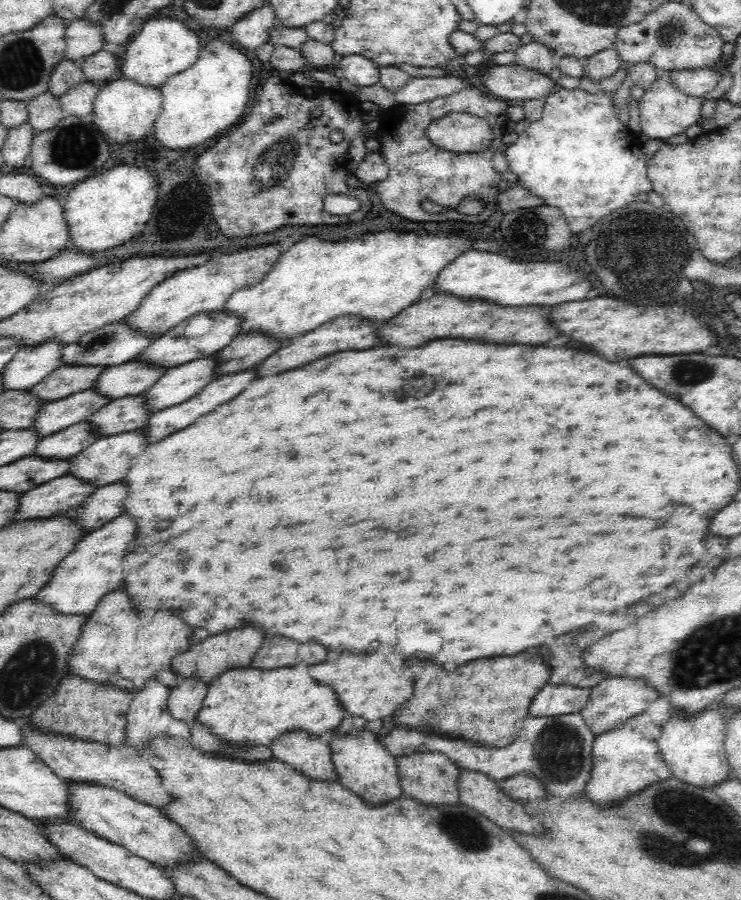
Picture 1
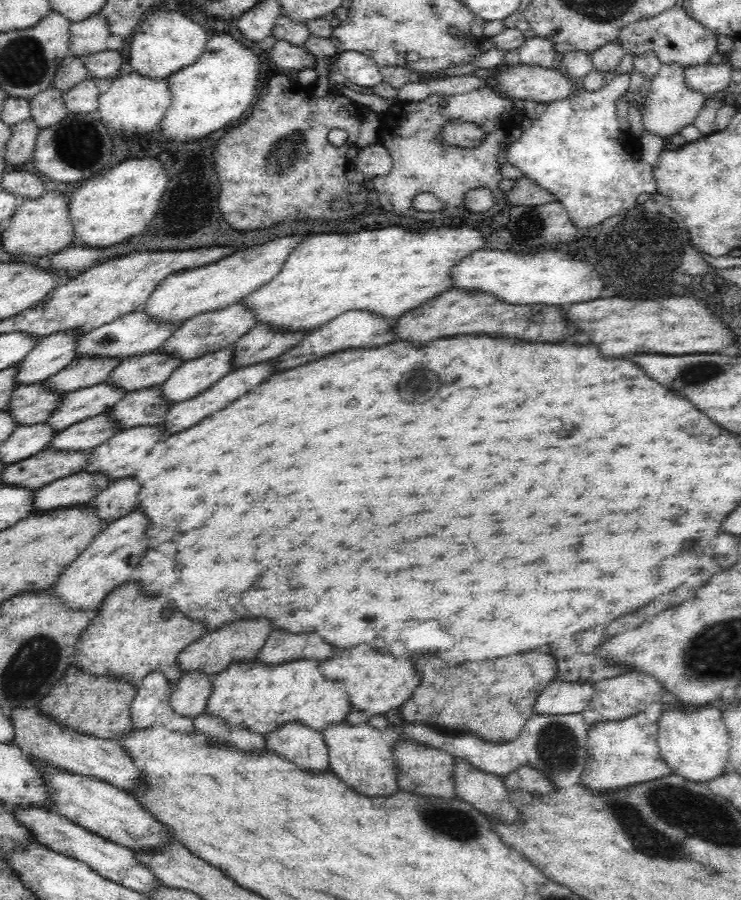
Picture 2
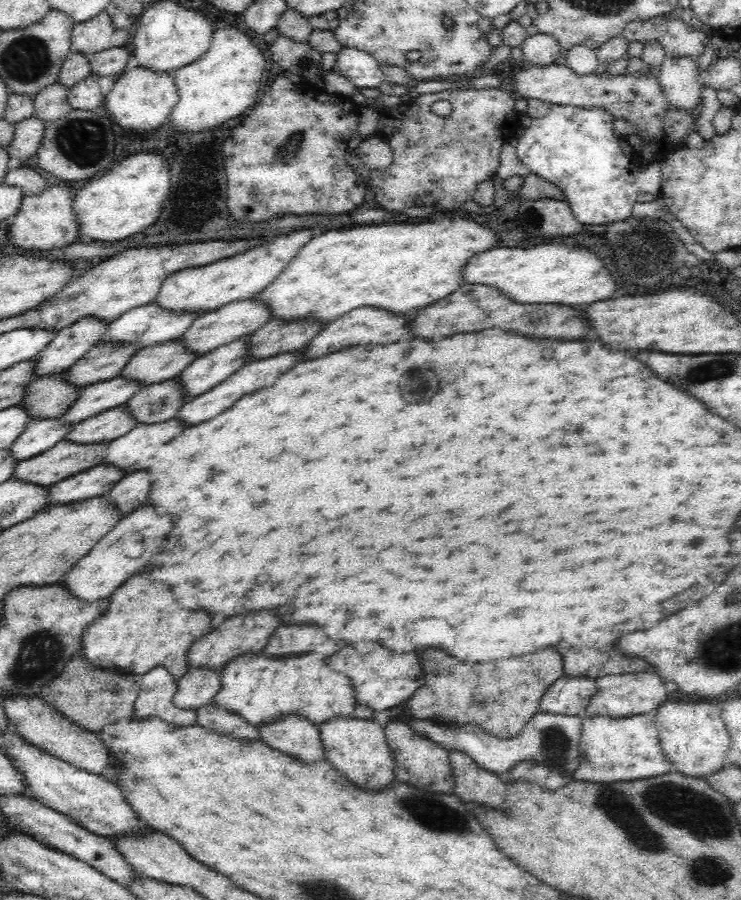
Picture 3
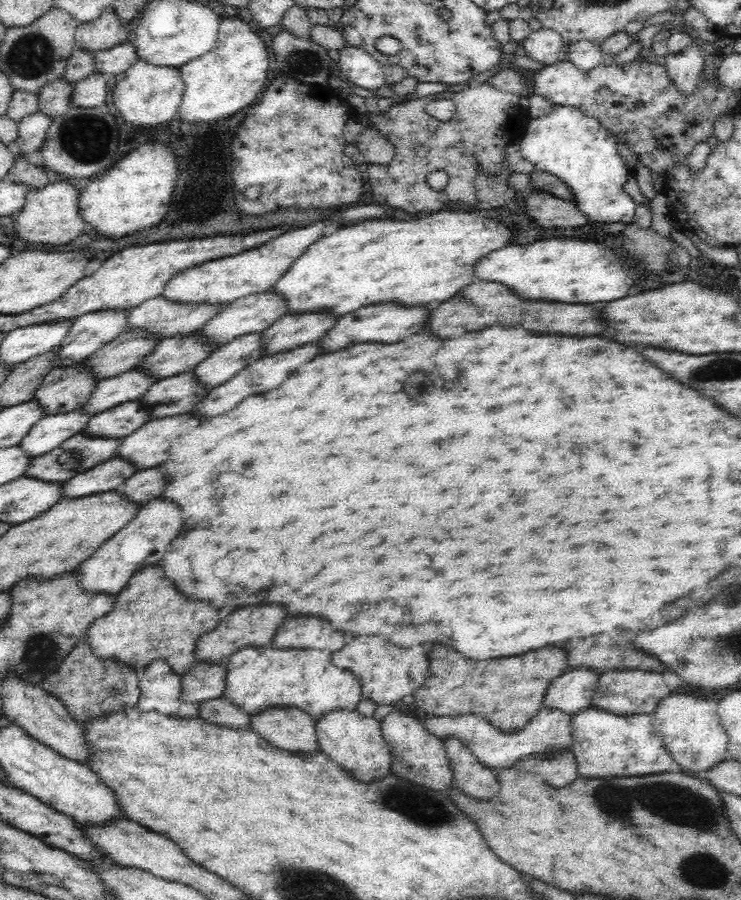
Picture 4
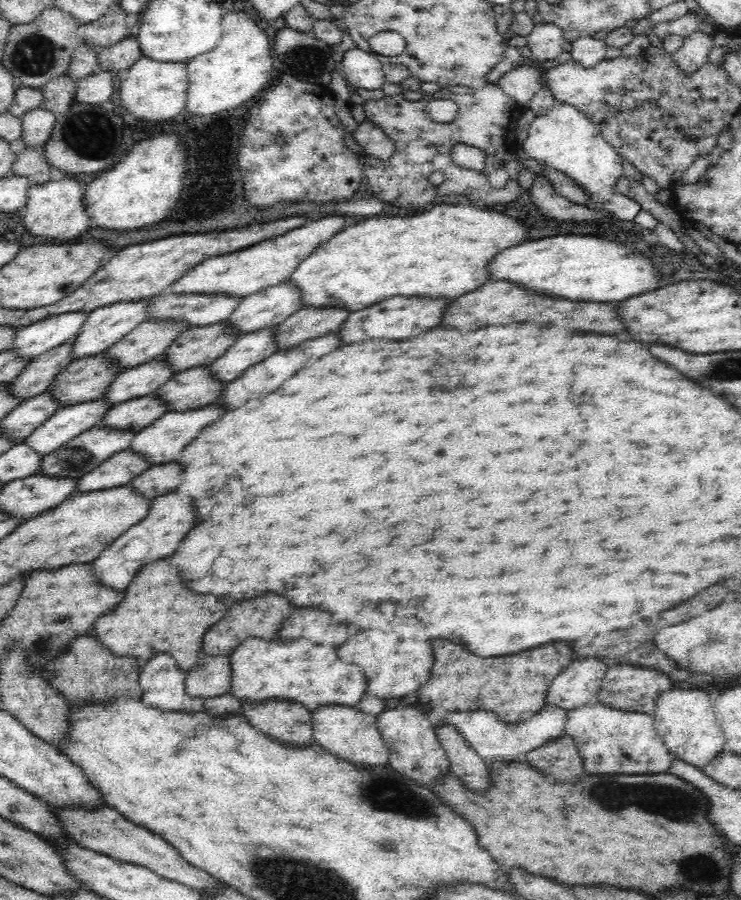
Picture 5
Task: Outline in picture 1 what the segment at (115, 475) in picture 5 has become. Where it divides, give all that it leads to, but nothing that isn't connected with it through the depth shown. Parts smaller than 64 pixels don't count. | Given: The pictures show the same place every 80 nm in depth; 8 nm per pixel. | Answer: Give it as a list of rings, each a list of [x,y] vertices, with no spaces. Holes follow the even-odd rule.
[[[70,474],[64,475],[43,485],[37,486],[28,492],[22,494],[18,510],[16,511],[14,521],[26,520],[28,518],[50,518],[50,516],[56,516],[72,510],[78,510],[80,502],[85,502],[91,494],[96,492],[96,489],[100,487],[91,482],[80,480]]]

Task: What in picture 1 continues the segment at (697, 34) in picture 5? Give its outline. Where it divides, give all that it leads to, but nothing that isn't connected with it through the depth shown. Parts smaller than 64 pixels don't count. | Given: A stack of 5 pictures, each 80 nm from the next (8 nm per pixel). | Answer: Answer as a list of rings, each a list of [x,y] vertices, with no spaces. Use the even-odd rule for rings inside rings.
[[[660,72],[656,81],[648,90],[645,90],[639,100],[642,134],[663,142],[670,137],[676,136],[676,134],[682,134],[688,126],[698,123],[701,118],[701,109],[704,106],[704,101],[702,97],[688,96],[680,92],[672,85],[670,72]]]

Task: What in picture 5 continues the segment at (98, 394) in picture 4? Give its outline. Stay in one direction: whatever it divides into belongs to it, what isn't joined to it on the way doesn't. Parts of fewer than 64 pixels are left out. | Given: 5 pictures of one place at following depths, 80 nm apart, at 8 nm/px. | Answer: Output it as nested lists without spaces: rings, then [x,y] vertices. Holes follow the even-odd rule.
[[[165,355],[122,371],[103,392],[108,402],[117,405],[130,399],[154,394],[176,374]]]

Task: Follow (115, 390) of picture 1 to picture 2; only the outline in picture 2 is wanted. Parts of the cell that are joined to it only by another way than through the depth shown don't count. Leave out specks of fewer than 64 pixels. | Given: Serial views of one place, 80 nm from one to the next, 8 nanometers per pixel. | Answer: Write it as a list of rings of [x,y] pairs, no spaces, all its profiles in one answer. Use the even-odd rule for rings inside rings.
[[[154,350],[125,358],[111,374],[109,382],[132,391],[161,385],[180,368],[184,360],[163,350]]]

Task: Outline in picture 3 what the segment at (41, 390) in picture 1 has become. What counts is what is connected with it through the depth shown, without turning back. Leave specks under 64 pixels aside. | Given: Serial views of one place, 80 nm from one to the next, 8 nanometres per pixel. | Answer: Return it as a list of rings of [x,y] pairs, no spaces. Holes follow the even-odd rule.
[[[108,342],[89,350],[72,368],[65,371],[65,378],[74,386],[102,382],[121,374],[130,359],[140,350],[121,342]]]

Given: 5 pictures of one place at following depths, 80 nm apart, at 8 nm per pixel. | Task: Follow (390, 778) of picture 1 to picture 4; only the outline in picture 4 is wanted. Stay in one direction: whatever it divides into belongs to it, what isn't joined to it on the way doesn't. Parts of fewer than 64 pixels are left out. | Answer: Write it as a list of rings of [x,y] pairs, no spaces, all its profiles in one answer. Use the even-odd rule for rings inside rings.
[[[336,708],[322,712],[315,719],[315,727],[319,748],[354,778],[370,782],[374,778],[383,778],[392,772],[391,750],[384,740],[380,721],[375,717],[364,716],[356,709]]]

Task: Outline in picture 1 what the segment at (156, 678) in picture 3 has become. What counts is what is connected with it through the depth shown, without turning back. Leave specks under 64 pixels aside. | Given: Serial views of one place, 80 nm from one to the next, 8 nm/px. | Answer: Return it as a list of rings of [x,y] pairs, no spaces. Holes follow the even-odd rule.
[[[150,678],[142,687],[135,692],[126,715],[126,742],[133,747],[142,746],[146,740],[152,740],[154,734],[163,733],[164,736],[173,736],[179,740],[189,740],[191,725],[183,720],[174,718],[167,707],[167,700],[171,689],[162,685],[156,678]]]

